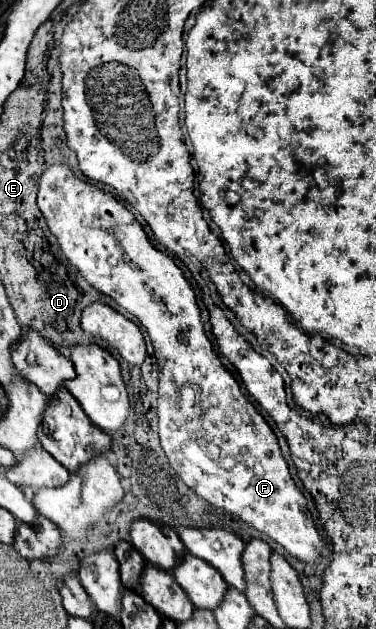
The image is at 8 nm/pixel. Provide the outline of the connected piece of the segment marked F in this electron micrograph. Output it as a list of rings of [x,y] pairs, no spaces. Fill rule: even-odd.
[[[54,164],[42,174],[38,208],[44,214],[50,232],[58,238],[64,256],[82,272],[82,276],[96,290],[114,298],[118,306],[136,316],[148,330],[160,368],[160,396],[156,406],[160,442],[168,462],[178,472],[178,476],[186,482],[188,488],[208,500],[214,508],[222,508],[248,522],[256,530],[268,534],[298,560],[314,562],[320,556],[324,542],[314,526],[312,514],[306,508],[306,498],[296,488],[288,472],[288,464],[280,454],[276,434],[264,416],[254,408],[254,404],[242,394],[236,378],[214,354],[212,344],[202,328],[194,290],[186,282],[182,270],[170,256],[154,248],[130,210],[126,210],[112,194],[98,186],[88,186],[88,182],[74,176],[66,164]]]

